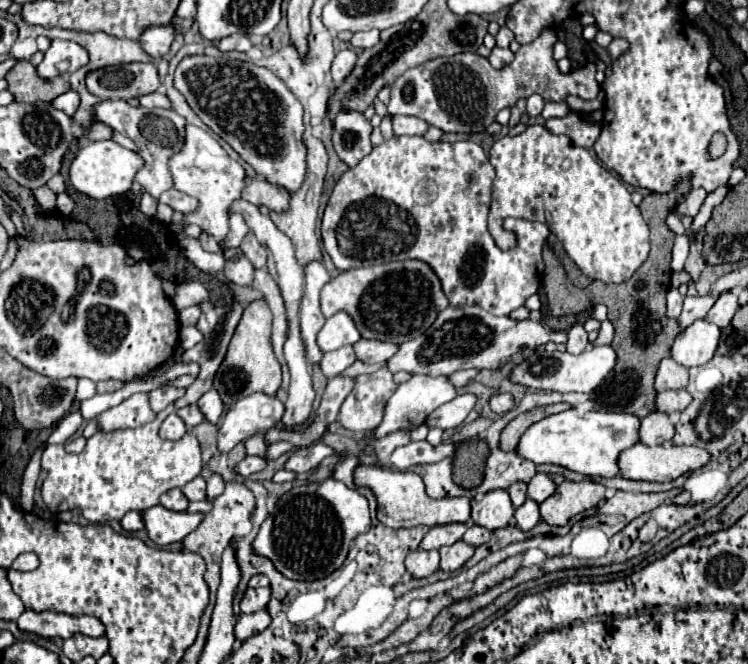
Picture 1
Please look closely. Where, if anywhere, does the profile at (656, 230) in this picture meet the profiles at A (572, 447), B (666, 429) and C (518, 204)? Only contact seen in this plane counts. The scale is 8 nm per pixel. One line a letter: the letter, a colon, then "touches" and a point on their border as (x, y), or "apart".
A: touches (620, 411)
B: touches (648, 414)
C: touches (642, 262)

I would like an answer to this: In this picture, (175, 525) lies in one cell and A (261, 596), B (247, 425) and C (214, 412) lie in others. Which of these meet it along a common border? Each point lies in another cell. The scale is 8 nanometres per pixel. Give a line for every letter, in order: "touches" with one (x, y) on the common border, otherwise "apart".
A: apart
B: apart
C: apart

